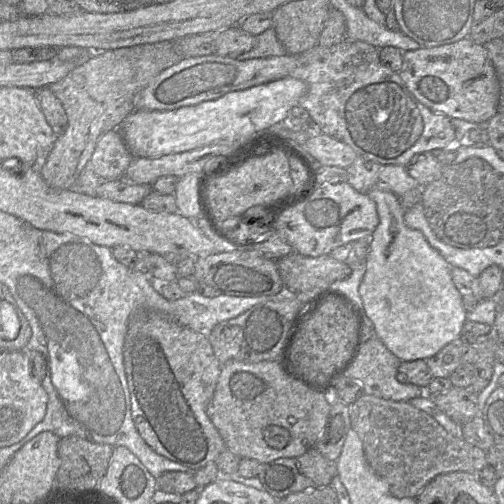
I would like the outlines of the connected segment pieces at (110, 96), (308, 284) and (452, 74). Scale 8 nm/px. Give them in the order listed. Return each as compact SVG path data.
M170 41L123 47L97 52L63 79L50 84L48 87L60 101L68 123L66 129L56 136L50 152L39 166L38 172L47 185L56 189L71 189L90 161L99 138L118 128L135 111L136 94L181 59Z
M296 252L277 260L277 266L284 287L294 293L330 289L335 281L347 278L353 271L347 262L330 255L309 257Z
M465 38L443 46L403 52L403 62L399 77L431 111L471 123L487 123L496 114L500 84L485 45Z

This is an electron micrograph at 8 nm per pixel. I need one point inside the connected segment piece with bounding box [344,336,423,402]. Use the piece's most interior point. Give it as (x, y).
(375, 368)

